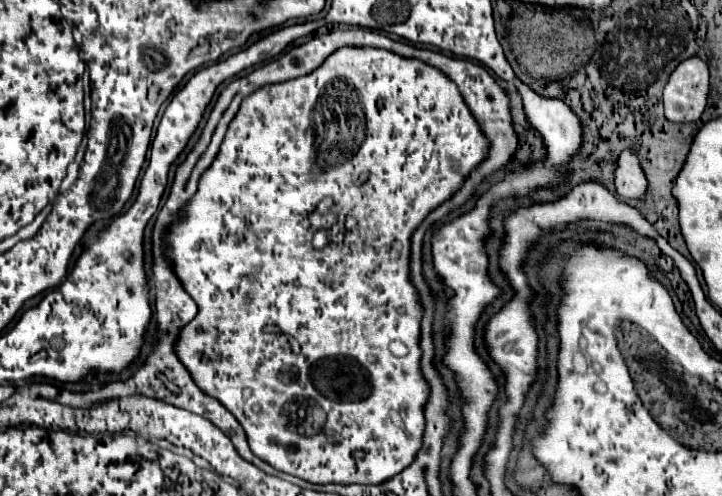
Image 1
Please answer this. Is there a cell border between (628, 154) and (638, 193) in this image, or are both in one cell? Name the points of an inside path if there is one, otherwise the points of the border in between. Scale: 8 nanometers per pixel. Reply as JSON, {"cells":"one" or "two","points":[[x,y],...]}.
{"cells":"one","points":[[628,174]]}

